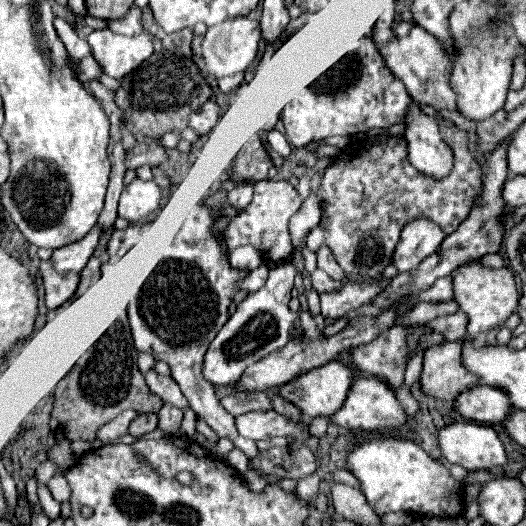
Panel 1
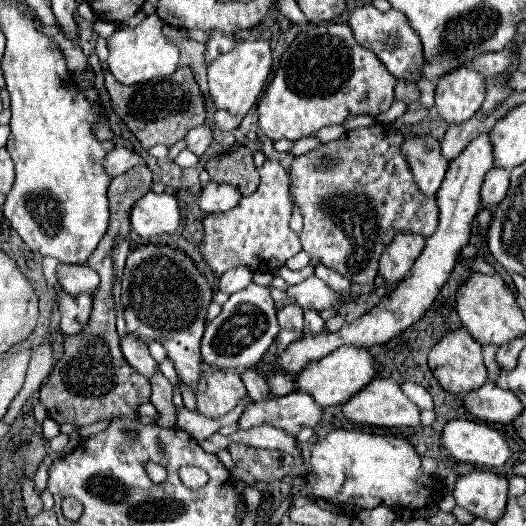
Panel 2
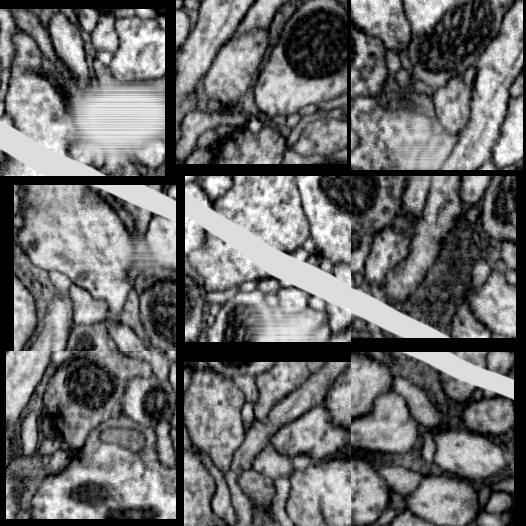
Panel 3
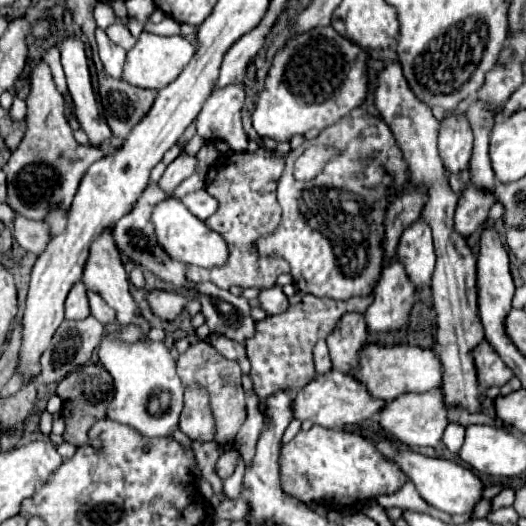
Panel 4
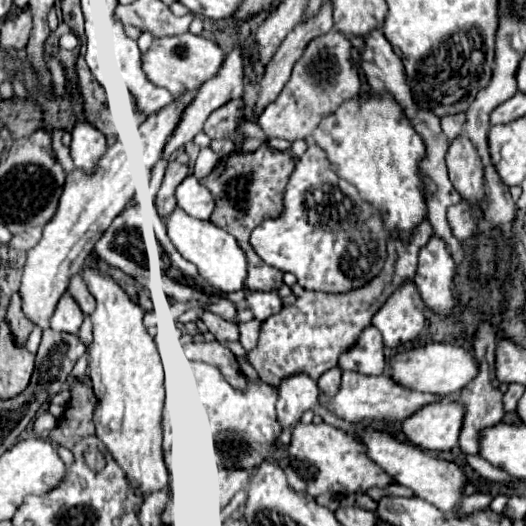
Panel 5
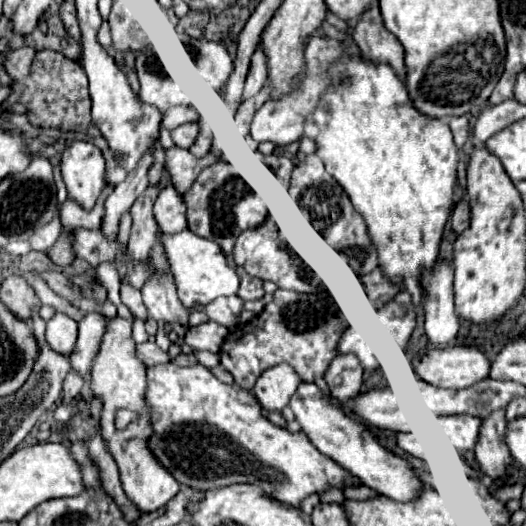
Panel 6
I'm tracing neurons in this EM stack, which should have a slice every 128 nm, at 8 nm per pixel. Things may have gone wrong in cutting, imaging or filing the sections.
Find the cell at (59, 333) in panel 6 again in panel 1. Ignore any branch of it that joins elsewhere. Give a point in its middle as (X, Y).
(74, 257)

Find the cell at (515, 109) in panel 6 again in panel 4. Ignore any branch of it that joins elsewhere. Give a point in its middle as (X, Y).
(525, 96)

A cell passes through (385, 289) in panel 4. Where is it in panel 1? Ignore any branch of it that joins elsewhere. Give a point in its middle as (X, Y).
(421, 238)

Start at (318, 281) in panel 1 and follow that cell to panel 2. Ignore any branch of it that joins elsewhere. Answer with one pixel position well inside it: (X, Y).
(292, 278)

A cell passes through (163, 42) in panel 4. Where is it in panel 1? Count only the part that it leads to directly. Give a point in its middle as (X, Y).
(118, 56)

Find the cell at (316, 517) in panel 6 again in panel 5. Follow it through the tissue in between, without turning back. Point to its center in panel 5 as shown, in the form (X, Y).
(361, 523)

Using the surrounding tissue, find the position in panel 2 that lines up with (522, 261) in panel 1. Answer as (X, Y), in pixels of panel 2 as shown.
(515, 255)

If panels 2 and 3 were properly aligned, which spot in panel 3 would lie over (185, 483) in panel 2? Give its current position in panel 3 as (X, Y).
(188, 504)

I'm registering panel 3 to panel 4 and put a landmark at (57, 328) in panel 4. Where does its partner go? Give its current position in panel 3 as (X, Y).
(67, 344)

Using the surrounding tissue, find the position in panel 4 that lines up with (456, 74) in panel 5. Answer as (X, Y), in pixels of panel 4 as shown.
(453, 75)

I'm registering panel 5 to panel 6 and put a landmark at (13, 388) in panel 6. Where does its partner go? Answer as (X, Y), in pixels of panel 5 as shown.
(17, 383)

